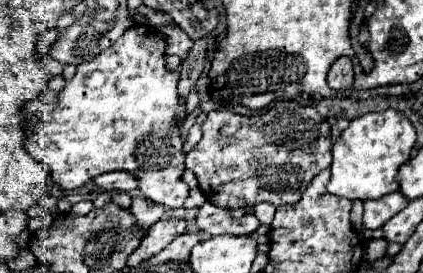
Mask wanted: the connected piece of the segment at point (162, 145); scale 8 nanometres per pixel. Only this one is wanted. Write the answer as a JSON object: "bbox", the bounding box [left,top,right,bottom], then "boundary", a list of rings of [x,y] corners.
{"bbox":[25,26,189,210],"boundary":[[[131,26],[123,34],[123,38],[119,38],[113,46],[103,50],[95,60],[77,66],[77,74],[65,84],[63,92],[59,94],[59,102],[49,124],[39,126],[37,116],[27,116],[31,132],[27,134],[25,148],[41,164],[49,166],[53,180],[65,192],[77,190],[79,186],[91,182],[99,174],[125,170],[139,180],[143,196],[171,210],[183,206],[183,200],[189,194],[187,184],[179,180],[179,174],[183,174],[185,170],[181,126],[185,122],[187,110],[185,100],[181,100],[177,92],[179,70],[169,72],[165,66],[165,46],[167,42],[159,36],[159,32],[153,26]]]}

